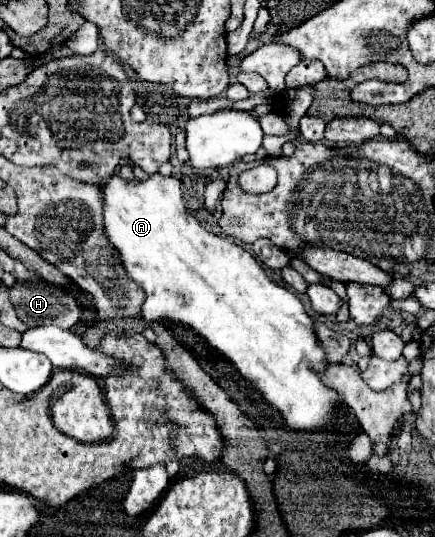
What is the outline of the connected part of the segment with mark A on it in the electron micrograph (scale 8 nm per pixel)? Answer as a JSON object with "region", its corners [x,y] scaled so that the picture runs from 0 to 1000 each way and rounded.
{"region":[[[262,318],[244,341],[225,345],[225,352],[234,363],[239,438],[276,471],[280,497],[294,516],[336,546],[326,564],[326,588],[336,598],[432,605],[478,639],[483,650],[533,676],[575,721],[589,724],[616,754],[648,773],[671,803],[713,803],[726,795],[814,795],[805,762],[791,754],[786,736],[740,709],[740,698],[759,676],[749,669],[745,642],[726,628],[722,594],[703,583],[694,561],[667,538],[621,523],[607,497],[556,456],[478,434],[451,404],[428,393],[414,333],[368,322],[349,322],[336,333],[280,333]]]}

